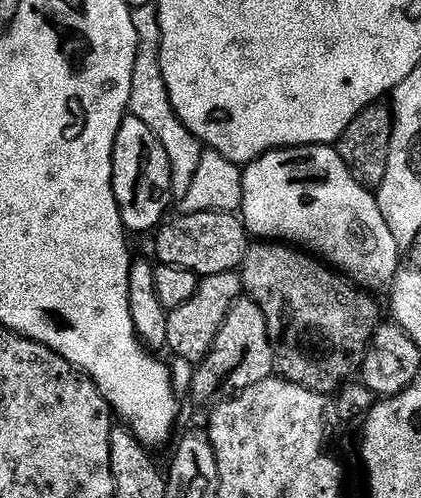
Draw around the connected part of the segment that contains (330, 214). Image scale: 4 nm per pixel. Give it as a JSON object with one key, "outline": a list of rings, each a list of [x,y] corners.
{"outline":[[[302,145],[301,147],[289,147],[288,149],[271,149],[265,155],[261,155],[256,161],[252,161],[250,165],[243,169],[241,216],[243,225],[252,238],[266,239],[271,243],[290,243],[292,246],[322,259],[330,268],[338,271],[348,281],[358,285],[364,291],[376,291],[375,289],[390,290],[395,281],[395,276],[400,271],[399,253],[401,253],[401,247],[397,243],[393,231],[389,231],[389,223],[385,223],[385,215],[381,215],[378,196],[372,190],[361,187],[361,183],[357,183],[357,179],[353,179],[353,175],[349,175],[349,167],[345,167],[338,148],[329,145]]]}

